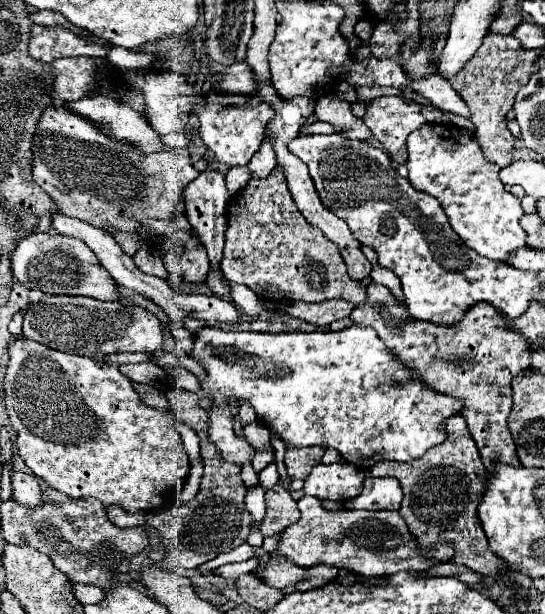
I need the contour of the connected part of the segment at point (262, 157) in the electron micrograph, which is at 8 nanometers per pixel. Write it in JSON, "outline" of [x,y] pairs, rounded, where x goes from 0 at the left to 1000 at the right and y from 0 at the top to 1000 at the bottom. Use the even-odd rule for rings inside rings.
{"outline":[[[484,225],[481,241],[455,264],[455,277],[459,277],[462,290],[488,290],[503,270],[506,270],[506,251],[503,251],[492,225]]]}

